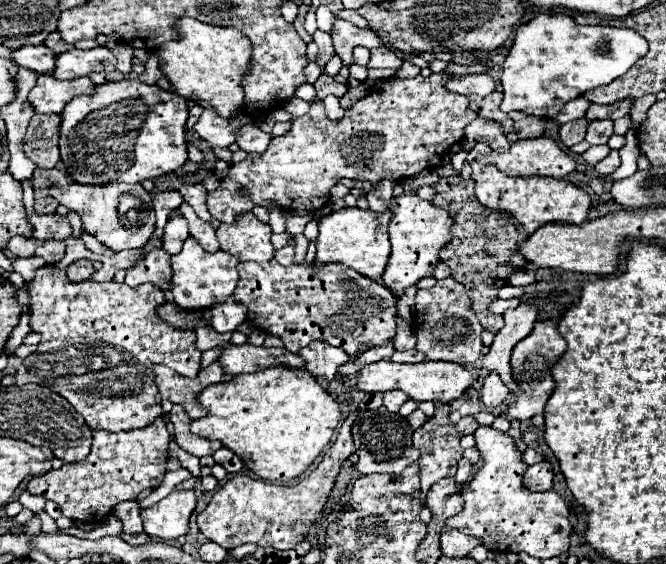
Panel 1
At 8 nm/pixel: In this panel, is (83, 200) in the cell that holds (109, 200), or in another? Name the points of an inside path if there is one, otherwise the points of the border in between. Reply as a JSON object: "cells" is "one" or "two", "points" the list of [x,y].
{"cells":"one","points":[[96,205]]}

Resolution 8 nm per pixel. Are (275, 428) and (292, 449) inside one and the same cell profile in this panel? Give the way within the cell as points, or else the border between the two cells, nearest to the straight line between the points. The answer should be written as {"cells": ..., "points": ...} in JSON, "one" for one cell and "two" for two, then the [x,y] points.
{"cells":"one","points":[[282,440]]}

